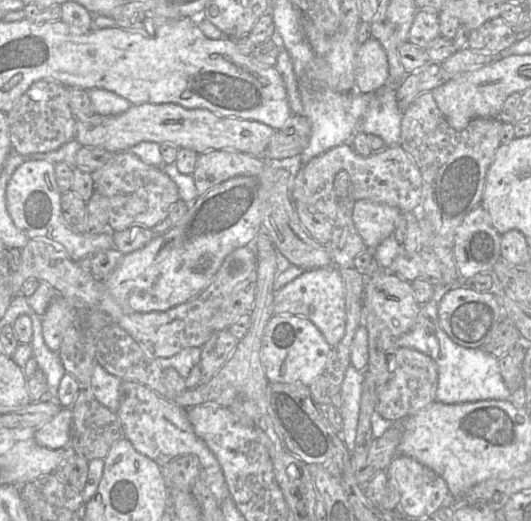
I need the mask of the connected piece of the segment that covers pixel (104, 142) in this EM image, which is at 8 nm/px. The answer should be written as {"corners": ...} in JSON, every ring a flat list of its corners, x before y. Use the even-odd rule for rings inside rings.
{"corners":[[164,103,131,105,119,115,94,113,88,120,77,120,75,140,84,147,103,148,111,153,128,151,141,142,171,144,188,148,198,154,210,150,236,150,263,158,275,130,266,124,246,119,222,117,206,109,186,109,178,104]]}

